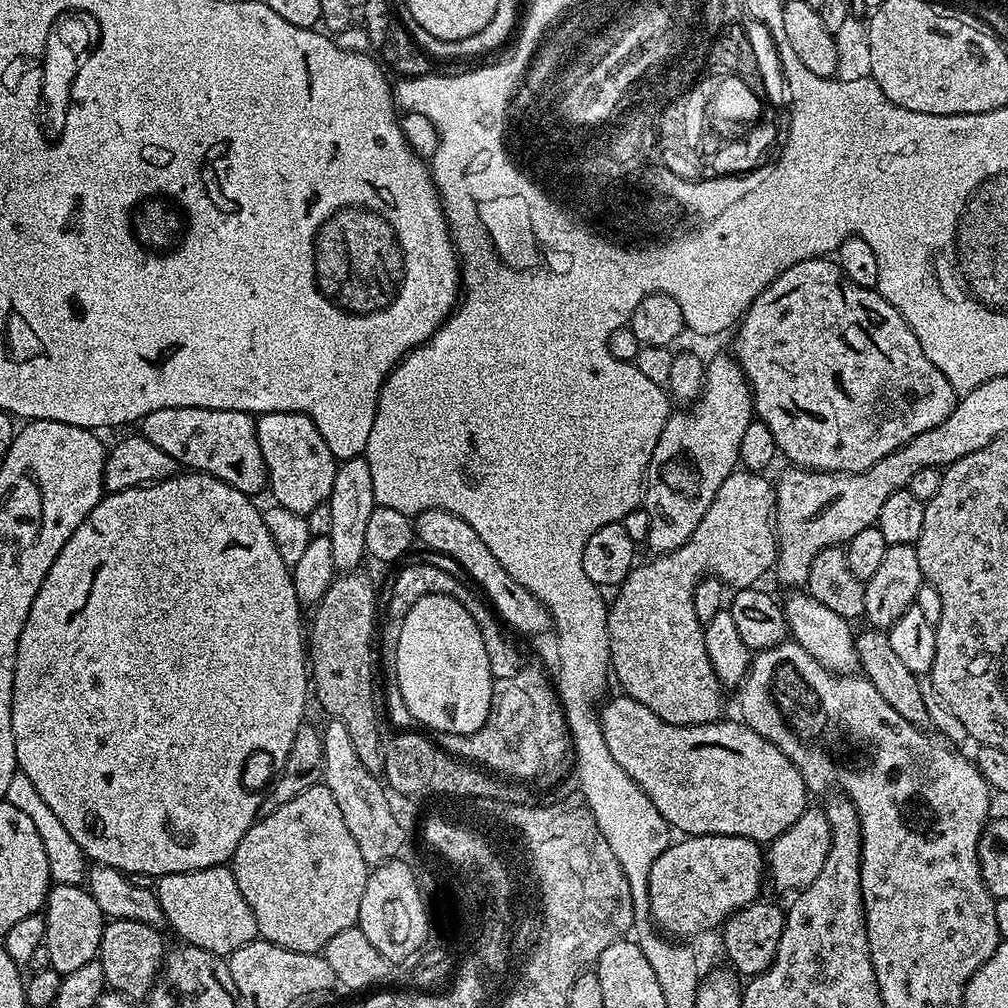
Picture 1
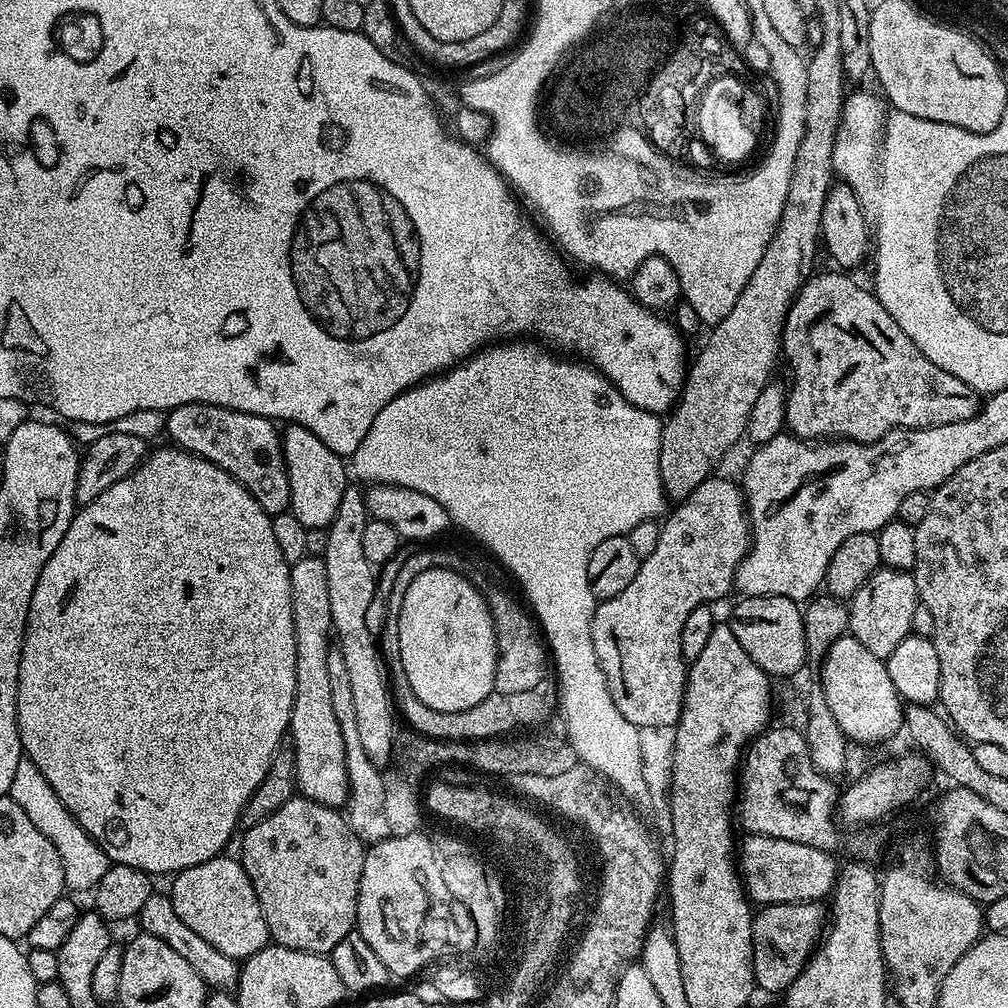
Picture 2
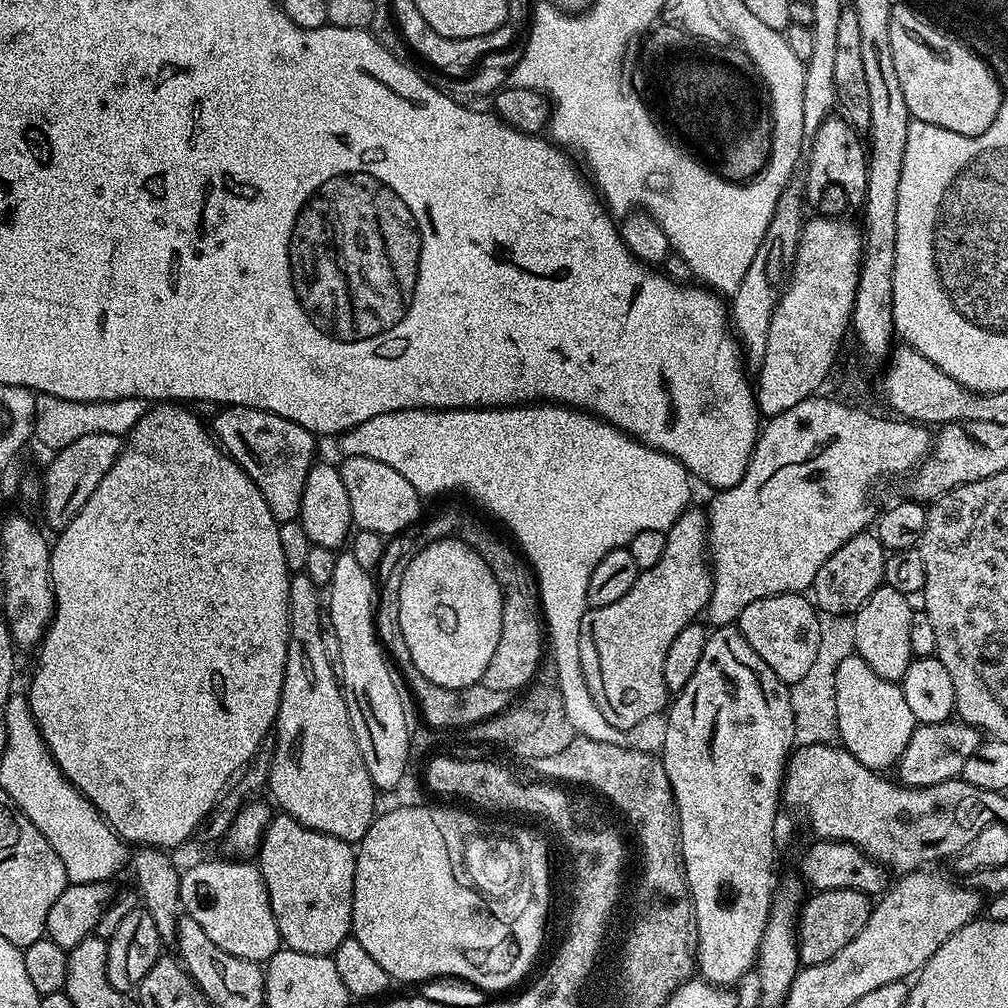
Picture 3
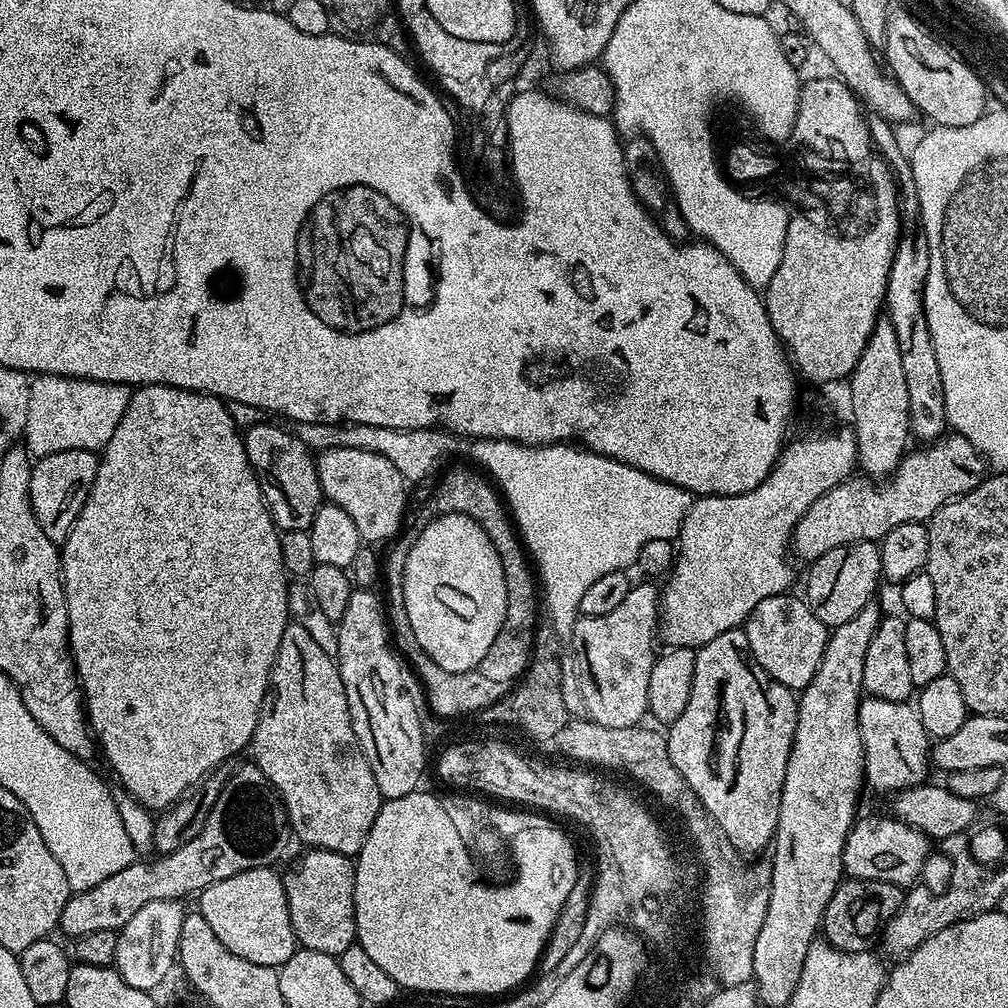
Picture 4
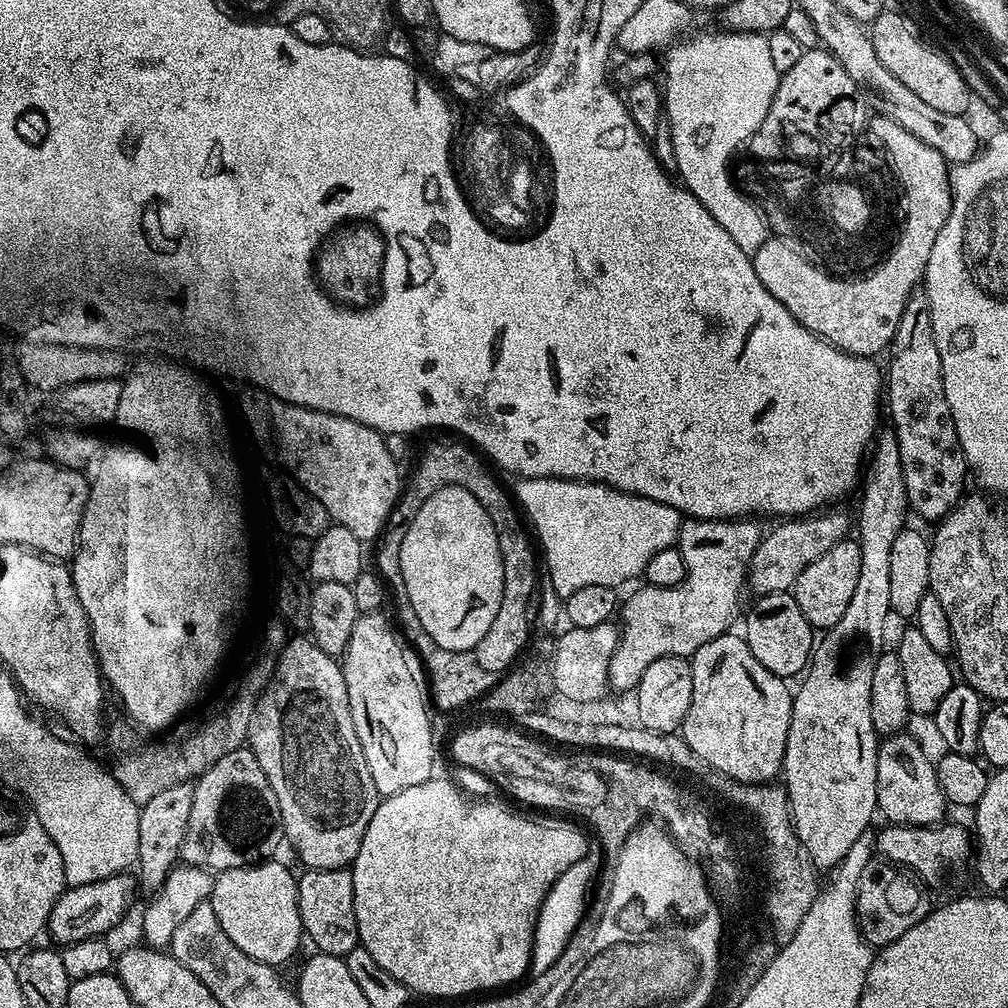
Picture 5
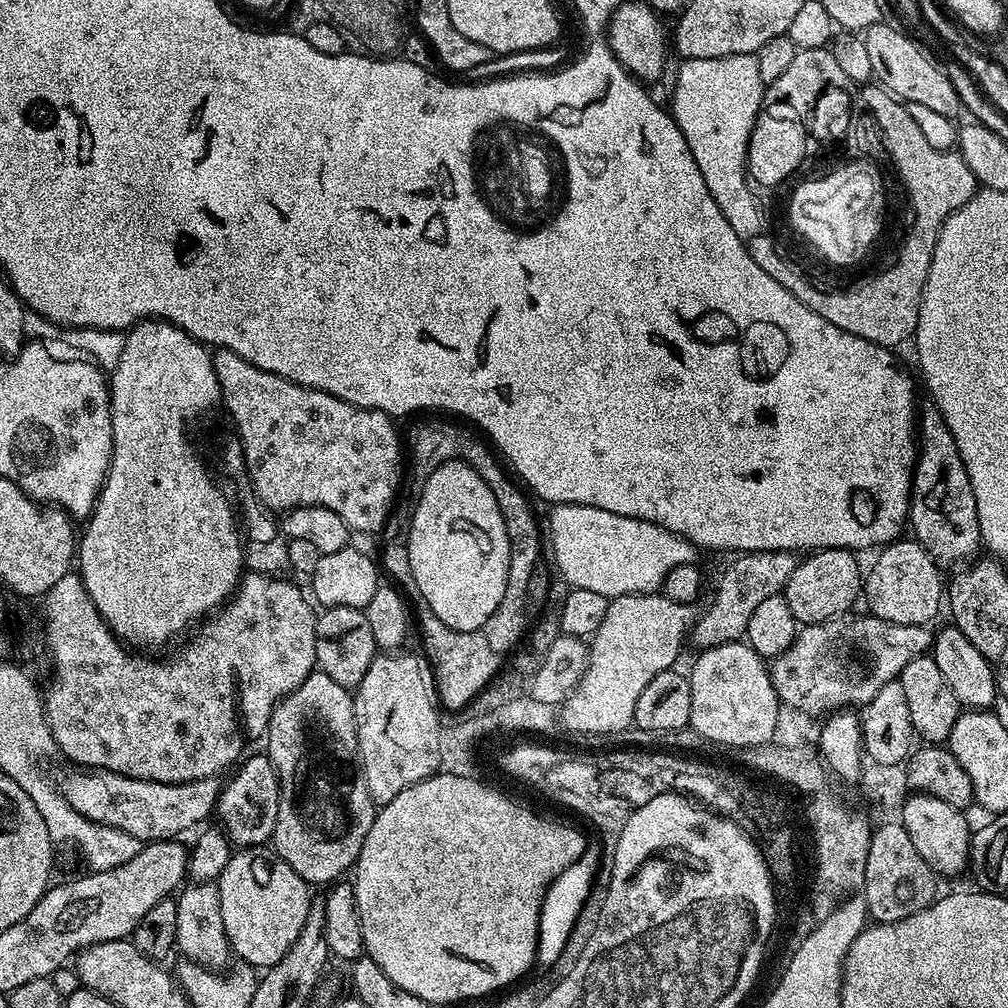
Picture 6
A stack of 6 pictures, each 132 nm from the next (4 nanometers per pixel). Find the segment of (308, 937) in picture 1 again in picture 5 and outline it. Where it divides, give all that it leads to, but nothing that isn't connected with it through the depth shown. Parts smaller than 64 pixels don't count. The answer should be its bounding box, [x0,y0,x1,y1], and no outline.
[298,868,360,958]

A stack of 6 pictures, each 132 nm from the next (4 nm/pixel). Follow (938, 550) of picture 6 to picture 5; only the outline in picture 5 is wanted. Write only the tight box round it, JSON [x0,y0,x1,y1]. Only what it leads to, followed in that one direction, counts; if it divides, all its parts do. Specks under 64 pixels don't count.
[886,290,970,522]

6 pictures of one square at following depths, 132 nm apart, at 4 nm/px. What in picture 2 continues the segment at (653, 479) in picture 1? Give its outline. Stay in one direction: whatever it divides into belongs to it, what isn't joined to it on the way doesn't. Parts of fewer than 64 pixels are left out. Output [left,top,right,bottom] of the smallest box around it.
[660,30,846,502]

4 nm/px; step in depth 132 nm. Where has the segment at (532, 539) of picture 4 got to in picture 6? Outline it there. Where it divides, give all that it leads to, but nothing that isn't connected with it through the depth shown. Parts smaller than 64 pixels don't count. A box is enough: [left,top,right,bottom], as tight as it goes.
[546,504,697,598]

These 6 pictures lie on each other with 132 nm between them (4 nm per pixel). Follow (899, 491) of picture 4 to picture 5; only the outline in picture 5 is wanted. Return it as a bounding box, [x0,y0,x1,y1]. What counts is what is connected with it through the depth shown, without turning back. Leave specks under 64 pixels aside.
[748,510,850,597]

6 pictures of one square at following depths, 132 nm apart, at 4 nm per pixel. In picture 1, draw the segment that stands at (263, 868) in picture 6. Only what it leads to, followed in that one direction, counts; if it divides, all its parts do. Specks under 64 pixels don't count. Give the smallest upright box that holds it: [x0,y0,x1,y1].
[154,867,257,957]

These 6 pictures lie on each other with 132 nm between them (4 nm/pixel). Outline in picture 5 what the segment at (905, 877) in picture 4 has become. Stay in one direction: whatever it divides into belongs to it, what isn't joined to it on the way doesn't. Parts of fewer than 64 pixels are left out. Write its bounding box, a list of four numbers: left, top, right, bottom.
[874,822,974,881]

